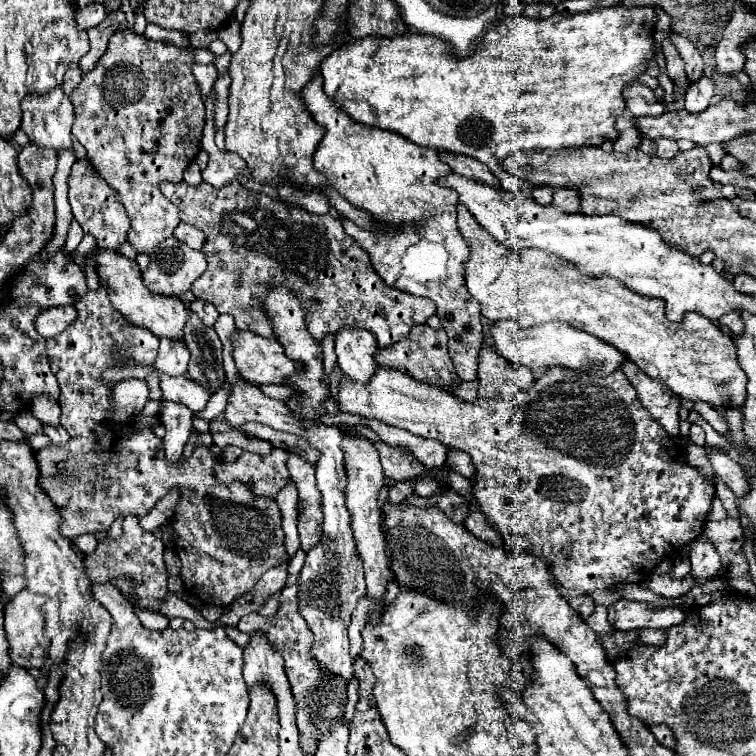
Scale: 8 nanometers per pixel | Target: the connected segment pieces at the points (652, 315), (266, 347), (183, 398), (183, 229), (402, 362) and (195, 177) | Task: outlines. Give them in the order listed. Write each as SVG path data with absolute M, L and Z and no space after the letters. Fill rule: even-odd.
M458 204L458 230L472 246L472 258L466 264L466 286L470 294L480 302L482 314L492 320L510 318L520 326L536 326L552 320L562 320L578 330L584 330L624 352L644 374L652 380L662 382L670 388L678 398L686 400L704 400L712 408L726 406L728 400L734 406L742 406L746 398L746 374L738 366L736 348L732 344L732 336L720 332L720 328L696 312L686 312L680 322L672 322L664 314L664 300L660 298L644 298L636 296L632 290L616 284L616 280L604 280L594 276L584 276L568 264L560 264L554 256L546 256L540 250L512 250L498 244L464 208Z
M248 330L234 334L232 354L240 376L252 384L288 384L288 378L304 368L298 360L286 356L278 340L260 338Z
M160 372L160 388L166 400L180 400L182 404L188 404L192 412L200 412L210 398L210 392L204 392L200 384L184 376L168 376Z
M184 222L174 230L174 238L186 242L190 248L196 248L196 250L200 250L202 244L204 244L204 234L198 228L184 224Z
M426 324L412 328L412 332L408 336L404 336L402 340L398 340L396 344L392 344L392 348L384 348L384 350L380 348L376 352L376 362L380 366L402 370L402 372L414 376L416 380L432 384L432 386L438 386L438 388L460 384L460 378L454 372L452 358L448 354L448 338L446 338L446 332L442 328L432 330Z
M192 162L186 170L184 170L184 182L190 184L190 186L198 186L202 182L202 172L198 168L196 162Z

